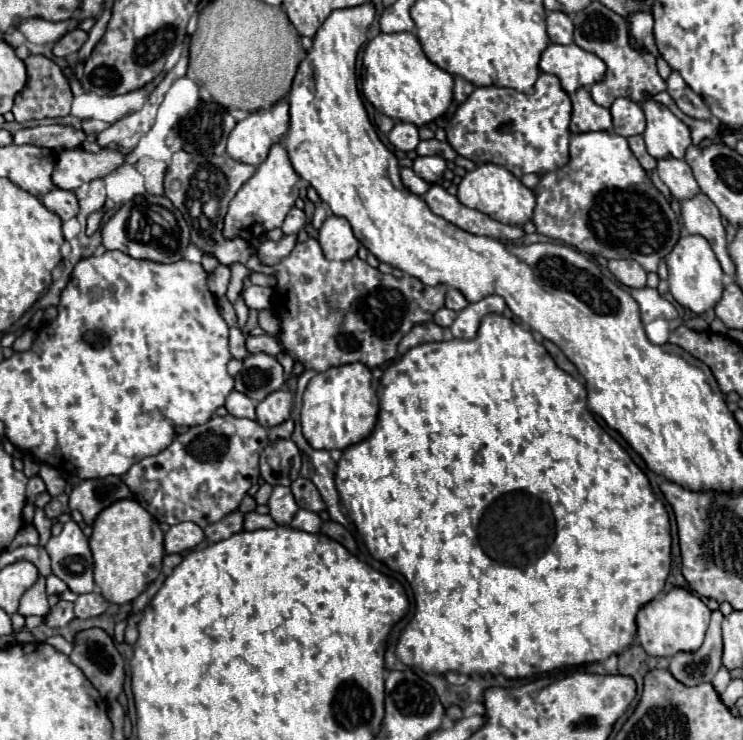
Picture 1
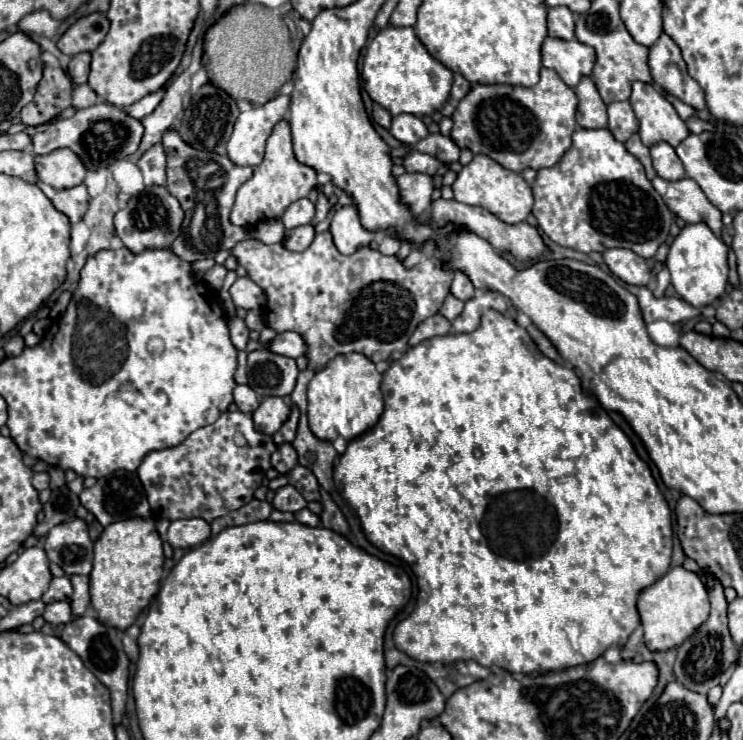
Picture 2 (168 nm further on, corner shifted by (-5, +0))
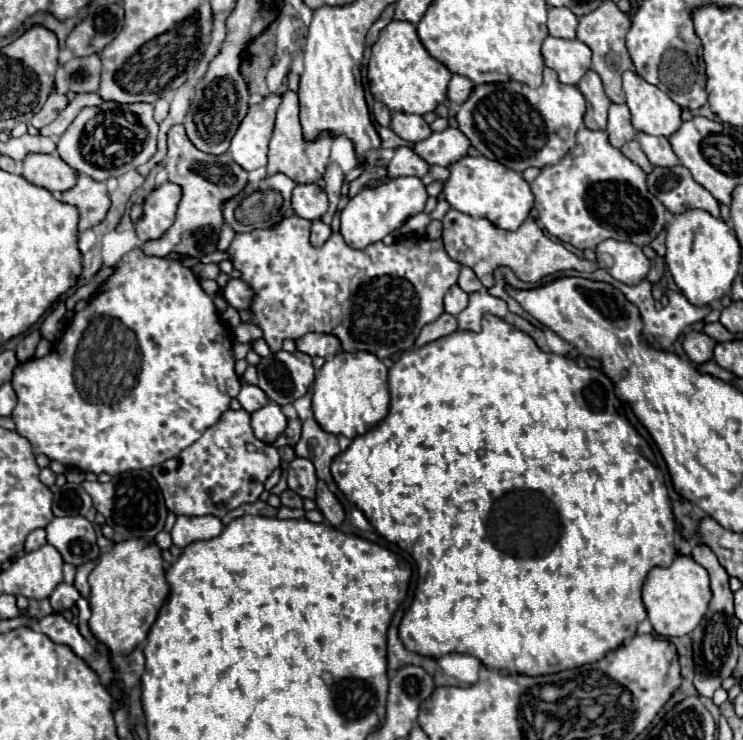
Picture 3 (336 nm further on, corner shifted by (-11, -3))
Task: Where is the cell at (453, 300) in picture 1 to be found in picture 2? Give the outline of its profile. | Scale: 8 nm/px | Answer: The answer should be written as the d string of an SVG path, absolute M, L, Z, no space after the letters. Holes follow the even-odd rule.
M457 271L457 273L455 273L455 277L453 277L451 293L453 293L457 299L461 299L461 301L467 301L467 299L471 299L471 297L473 297L473 293L475 293L475 287L473 287L471 279L469 279L465 273Z

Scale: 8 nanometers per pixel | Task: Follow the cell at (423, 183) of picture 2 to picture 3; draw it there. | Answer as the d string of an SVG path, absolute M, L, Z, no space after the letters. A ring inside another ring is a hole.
M417 176L407 178L393 178L391 182L369 190L363 188L355 198L341 212L341 236L345 244L355 250L363 250L375 242L381 242L387 234L399 230L411 216L421 214L427 204L427 190L425 184Z

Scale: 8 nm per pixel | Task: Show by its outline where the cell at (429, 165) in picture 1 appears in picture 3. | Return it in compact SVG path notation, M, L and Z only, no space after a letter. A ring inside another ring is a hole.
M399 148L393 156L393 160L389 162L389 178L397 178L397 176L417 176L423 178L429 172L429 164L419 158L411 148Z

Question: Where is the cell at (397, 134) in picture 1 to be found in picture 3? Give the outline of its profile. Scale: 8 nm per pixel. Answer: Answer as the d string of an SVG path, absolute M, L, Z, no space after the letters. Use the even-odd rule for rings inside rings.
M393 112L391 118L391 130L403 138L405 142L421 142L425 138L429 138L433 134L433 130L429 128L429 124L423 120L423 116L413 116L413 114L399 114Z

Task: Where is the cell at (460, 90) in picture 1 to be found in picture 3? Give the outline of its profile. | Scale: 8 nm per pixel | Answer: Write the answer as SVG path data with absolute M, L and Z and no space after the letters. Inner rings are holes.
M453 74L451 82L449 82L449 92L447 92L447 100L453 102L453 104L463 104L469 94L473 90L473 82L465 76L459 76L459 74Z

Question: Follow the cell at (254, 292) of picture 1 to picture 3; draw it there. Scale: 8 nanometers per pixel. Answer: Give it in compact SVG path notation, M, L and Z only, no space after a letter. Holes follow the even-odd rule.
M231 278L225 286L225 300L237 310L249 310L253 296L255 292L251 290L251 286L239 278Z

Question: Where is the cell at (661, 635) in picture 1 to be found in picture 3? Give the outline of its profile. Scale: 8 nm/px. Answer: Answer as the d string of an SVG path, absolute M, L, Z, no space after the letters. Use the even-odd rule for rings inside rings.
M677 556L669 568L653 568L643 586L643 604L647 608L647 618L653 624L655 634L663 638L691 634L703 620L711 596L713 594L709 588L707 570L703 570L693 558L687 556Z

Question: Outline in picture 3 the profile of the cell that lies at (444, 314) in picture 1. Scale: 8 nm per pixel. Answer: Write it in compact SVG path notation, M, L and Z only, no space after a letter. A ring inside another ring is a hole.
M453 286L445 296L445 312L457 316L459 312L463 312L467 308L467 302L469 302L467 298L469 296L459 286Z

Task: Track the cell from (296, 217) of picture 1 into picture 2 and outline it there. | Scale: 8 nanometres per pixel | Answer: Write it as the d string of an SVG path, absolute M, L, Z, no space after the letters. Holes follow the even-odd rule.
M305 197L305 199L299 199L297 203L291 203L291 205L285 209L281 221L283 221L285 229L295 229L295 227L299 227L299 225L311 223L313 217L315 217L315 205Z

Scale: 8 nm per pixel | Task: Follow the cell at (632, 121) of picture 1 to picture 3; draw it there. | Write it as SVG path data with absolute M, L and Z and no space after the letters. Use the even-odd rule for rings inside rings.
M611 104L607 134L609 134L609 142L615 148L621 148L623 144L627 144L635 138L637 132L631 124L631 112L625 104Z

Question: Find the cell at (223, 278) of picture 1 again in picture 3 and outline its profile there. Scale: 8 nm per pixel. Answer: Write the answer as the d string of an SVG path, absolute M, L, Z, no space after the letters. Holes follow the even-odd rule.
M195 264L193 272L197 278L211 278L211 280L217 280L217 276L221 274L217 264Z

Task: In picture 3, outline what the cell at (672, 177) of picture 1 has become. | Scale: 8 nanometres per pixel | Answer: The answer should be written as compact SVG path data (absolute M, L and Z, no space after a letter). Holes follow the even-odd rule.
M637 132L637 140L643 146L643 152L647 154L647 158L649 158L649 162L653 166L661 166L661 168L679 166L679 158L675 156L675 152L673 152L673 148L671 148L667 138Z

